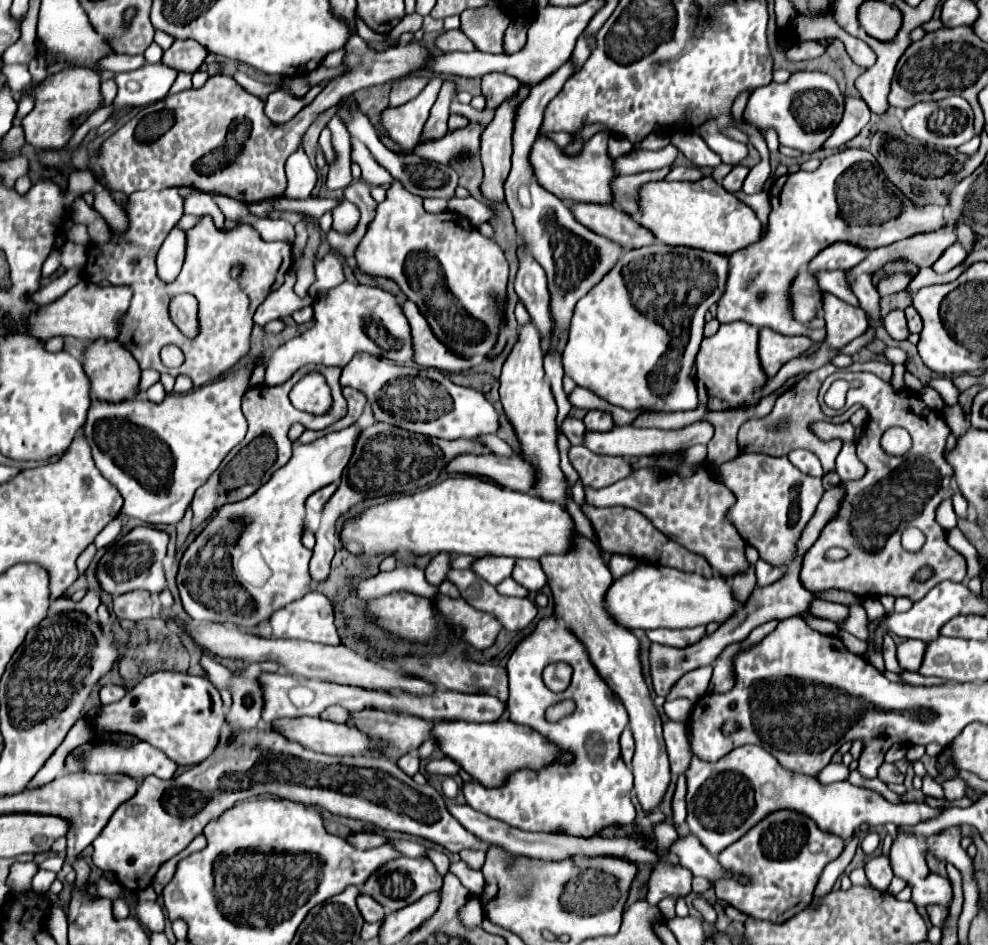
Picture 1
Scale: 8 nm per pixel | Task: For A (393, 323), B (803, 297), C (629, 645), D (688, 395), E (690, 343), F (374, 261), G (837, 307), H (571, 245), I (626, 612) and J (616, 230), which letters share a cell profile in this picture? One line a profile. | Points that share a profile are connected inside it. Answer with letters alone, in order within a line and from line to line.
A
B
C
D E
F
G
H
I
J

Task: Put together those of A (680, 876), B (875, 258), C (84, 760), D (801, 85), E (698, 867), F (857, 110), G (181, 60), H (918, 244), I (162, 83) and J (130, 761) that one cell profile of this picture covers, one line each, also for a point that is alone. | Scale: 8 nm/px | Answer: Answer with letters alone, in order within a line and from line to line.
A
B H
C J
D
E
F
G
I

